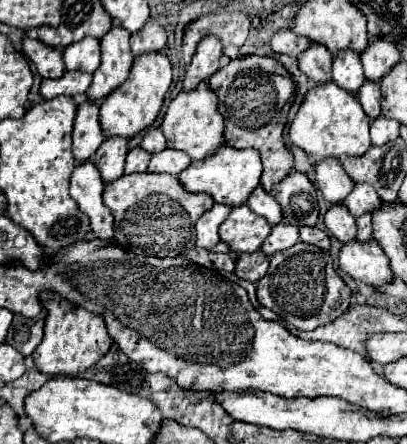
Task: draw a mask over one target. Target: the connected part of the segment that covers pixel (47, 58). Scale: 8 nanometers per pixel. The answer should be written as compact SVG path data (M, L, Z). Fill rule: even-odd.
M24 37L22 51L36 65L36 69L42 77L54 79L54 77L62 77L62 73L66 71L64 61L62 61L62 49L54 49L50 45L42 45L42 41L38 41L38 39Z

